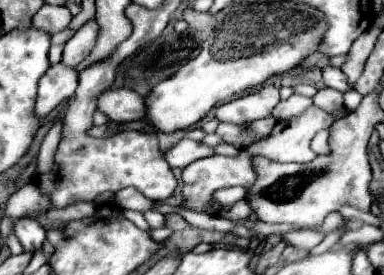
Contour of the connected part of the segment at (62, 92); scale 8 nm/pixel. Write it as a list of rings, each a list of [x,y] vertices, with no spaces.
[[[62,63],[52,65],[46,75],[40,79],[38,87],[38,99],[36,99],[36,117],[44,119],[48,113],[52,113],[62,101],[72,99],[78,85],[76,69],[66,67]]]

